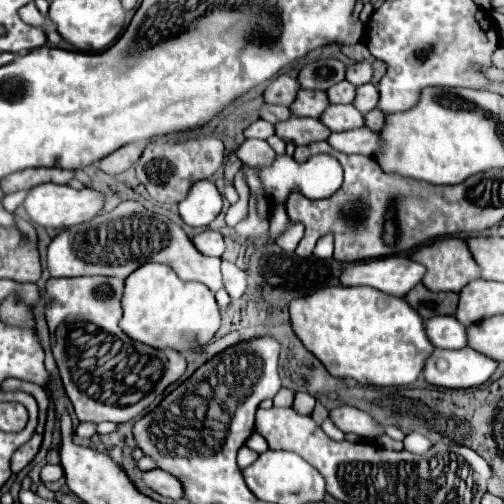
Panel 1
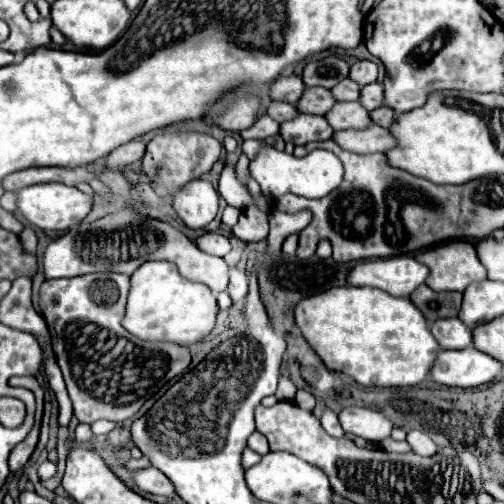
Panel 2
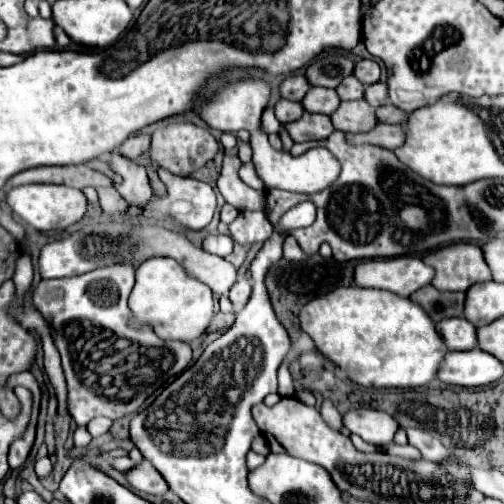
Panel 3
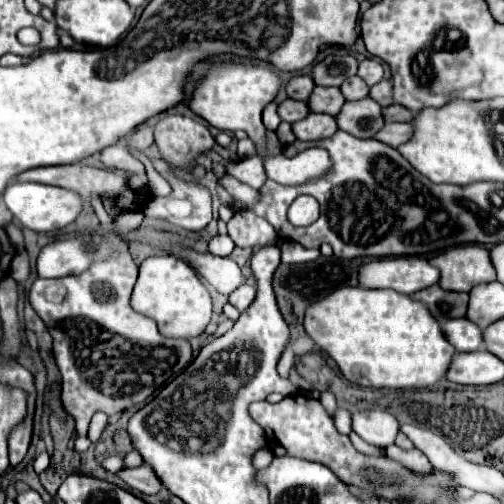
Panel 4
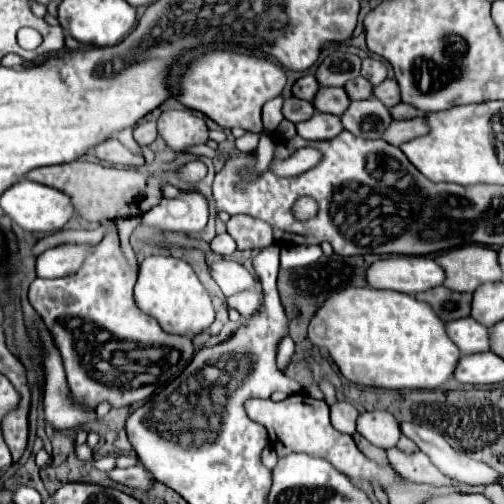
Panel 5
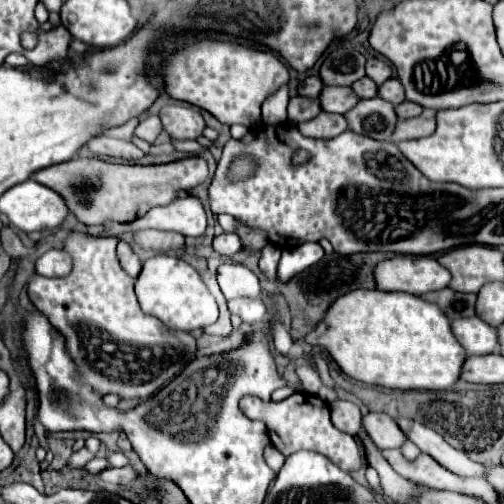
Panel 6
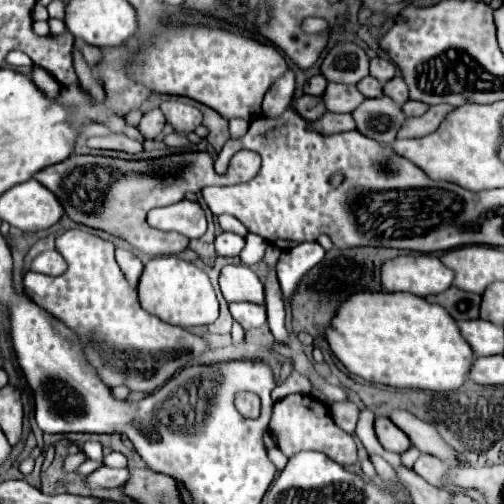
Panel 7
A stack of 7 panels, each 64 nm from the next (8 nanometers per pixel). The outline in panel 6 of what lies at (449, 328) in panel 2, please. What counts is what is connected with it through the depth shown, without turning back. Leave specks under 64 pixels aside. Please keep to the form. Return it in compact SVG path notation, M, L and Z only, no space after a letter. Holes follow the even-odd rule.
M472 316L468 320L454 320L452 334L460 342L460 346L468 352L468 356L494 354L500 350L496 328L488 326L478 316Z

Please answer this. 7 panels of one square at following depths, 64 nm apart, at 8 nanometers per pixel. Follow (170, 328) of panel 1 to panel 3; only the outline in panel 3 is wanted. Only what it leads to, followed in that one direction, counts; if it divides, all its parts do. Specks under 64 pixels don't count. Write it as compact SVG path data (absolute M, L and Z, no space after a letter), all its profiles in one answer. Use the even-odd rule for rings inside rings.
M150 258L136 268L136 284L132 288L128 308L132 312L132 328L150 326L156 336L164 340L192 342L200 338L214 316L214 296L212 290L190 278L184 268L172 258Z

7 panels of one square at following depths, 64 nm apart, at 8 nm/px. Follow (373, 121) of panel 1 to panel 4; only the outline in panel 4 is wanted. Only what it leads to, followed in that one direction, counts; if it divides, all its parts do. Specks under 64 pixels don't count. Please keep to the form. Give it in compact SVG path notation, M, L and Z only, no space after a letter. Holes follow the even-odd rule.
M390 104L384 108L384 120L386 122L412 122L412 118L414 118L414 114L404 106Z

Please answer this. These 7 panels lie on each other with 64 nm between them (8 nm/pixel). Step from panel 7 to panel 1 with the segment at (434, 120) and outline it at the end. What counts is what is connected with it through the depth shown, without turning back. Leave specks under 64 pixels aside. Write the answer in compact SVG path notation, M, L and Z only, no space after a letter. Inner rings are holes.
M356 128L356 130L346 130L346 132L336 132L330 134L326 140L332 148L344 154L364 154L370 156L376 152L380 144L380 136L368 128Z

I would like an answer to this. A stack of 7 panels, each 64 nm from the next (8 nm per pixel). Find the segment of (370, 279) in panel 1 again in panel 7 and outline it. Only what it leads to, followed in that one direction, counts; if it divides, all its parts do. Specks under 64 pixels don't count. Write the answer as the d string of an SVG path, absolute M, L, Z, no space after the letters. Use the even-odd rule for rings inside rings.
M396 256L382 264L382 288L386 292L410 292L416 296L440 294L452 286L454 272L436 256Z

